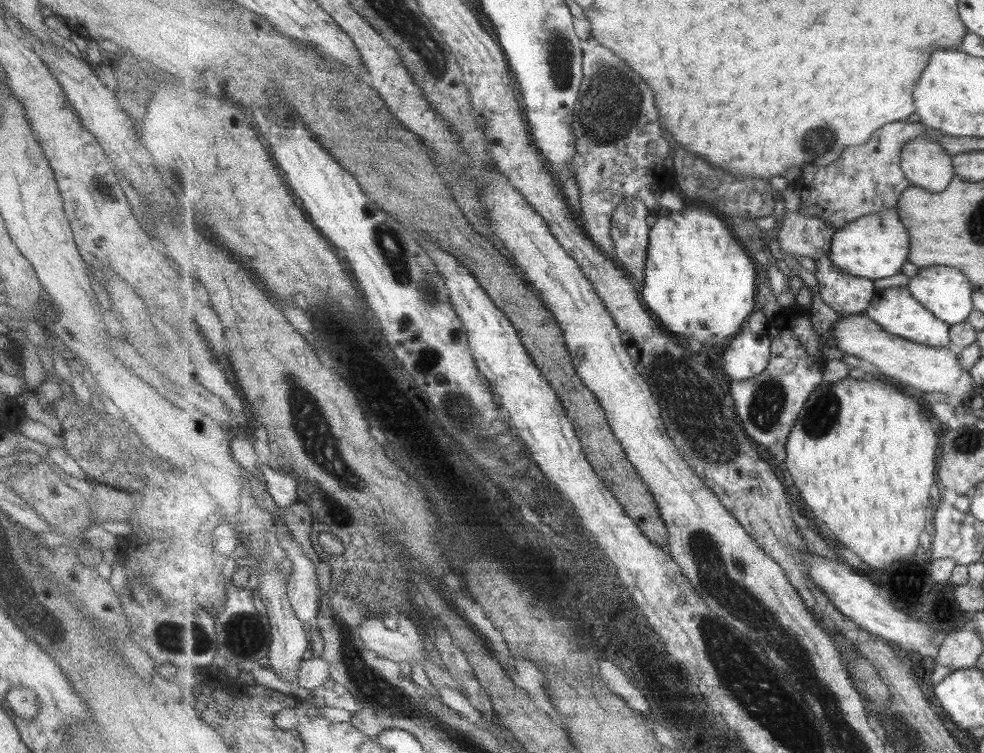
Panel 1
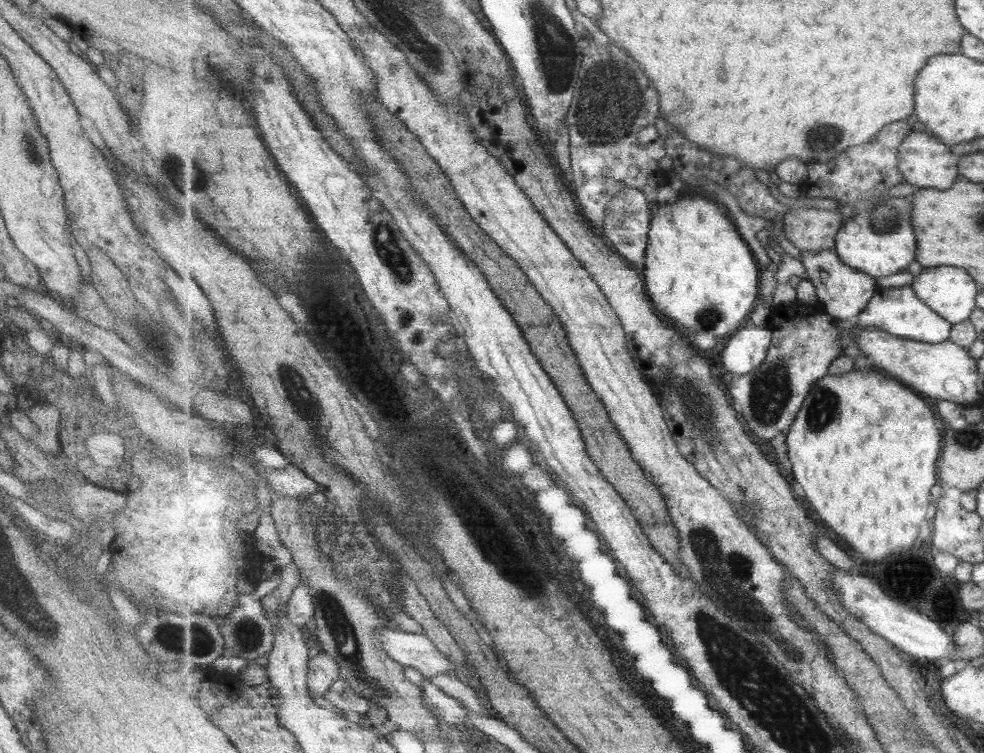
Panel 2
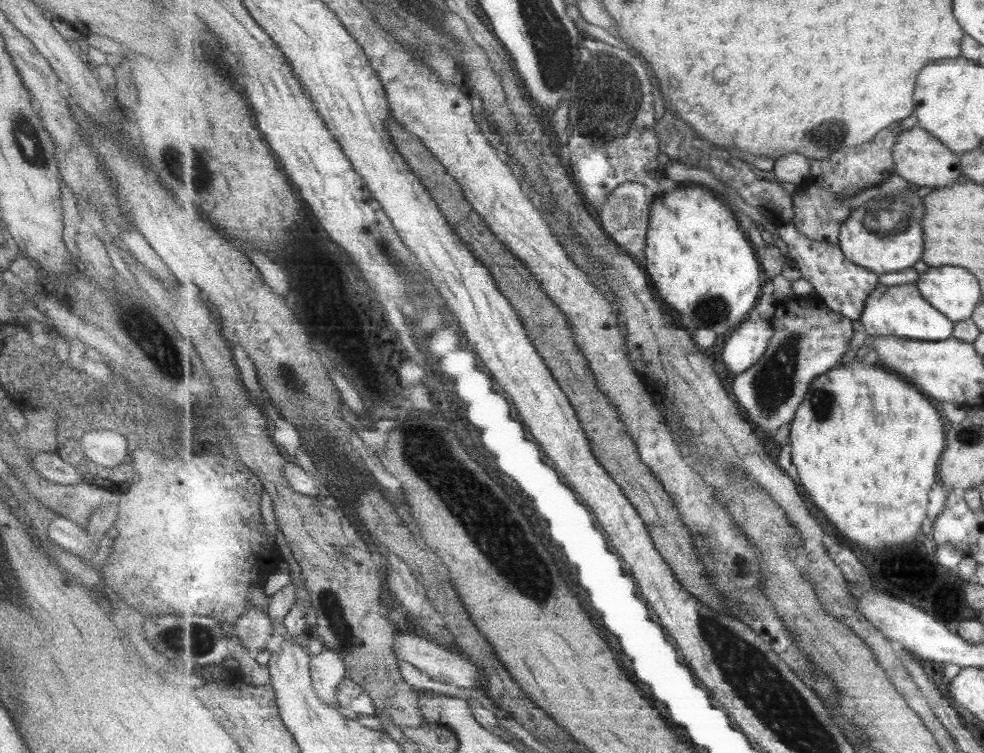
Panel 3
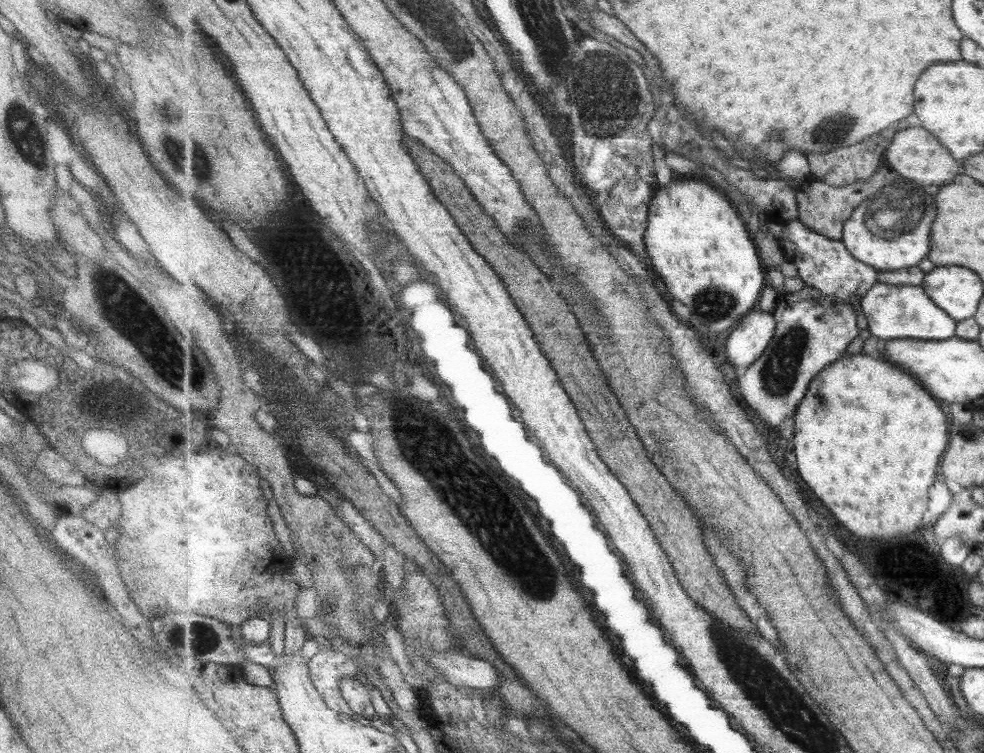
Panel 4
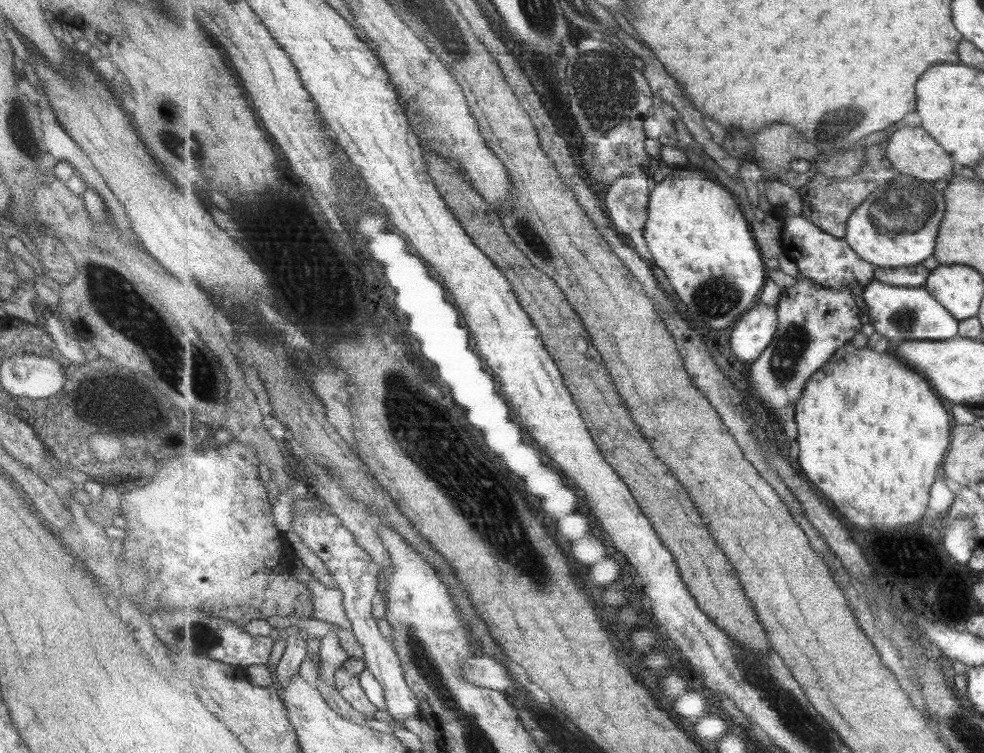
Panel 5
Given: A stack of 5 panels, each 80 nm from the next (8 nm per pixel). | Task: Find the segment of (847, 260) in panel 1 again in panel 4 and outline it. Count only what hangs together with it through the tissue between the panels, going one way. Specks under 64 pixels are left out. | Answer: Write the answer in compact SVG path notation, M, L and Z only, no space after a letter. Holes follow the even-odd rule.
M904 179L902 183L883 187L879 192L865 199L844 226L842 242L850 250L855 259L871 265L879 271L889 272L903 270L917 266L921 260L926 259L931 252L931 224L937 218L935 196L927 194L923 185L913 180Z

